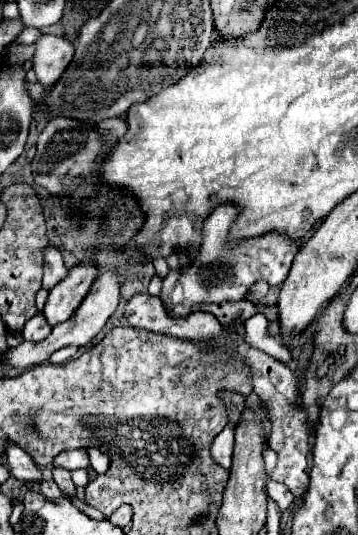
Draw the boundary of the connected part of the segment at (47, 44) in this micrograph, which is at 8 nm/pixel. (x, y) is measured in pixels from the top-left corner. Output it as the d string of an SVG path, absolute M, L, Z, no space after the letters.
M43 35L35 43L33 71L37 73L37 79L45 89L55 87L55 83L61 79L63 71L71 63L73 53L75 53L75 47L65 37Z

